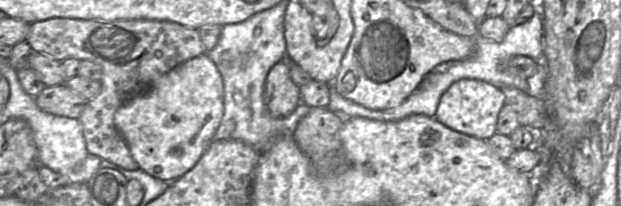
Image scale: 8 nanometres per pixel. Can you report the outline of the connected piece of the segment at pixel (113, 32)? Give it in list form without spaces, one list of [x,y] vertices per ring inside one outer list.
[[[50,18],[29,24],[25,39],[33,52],[62,62],[66,58],[89,60],[102,68],[101,91],[89,100],[78,118],[87,150],[102,160],[127,169],[139,169],[114,123],[116,111],[145,92],[161,76],[185,61],[202,55],[205,48],[199,31],[171,21],[120,19],[114,21]]]

